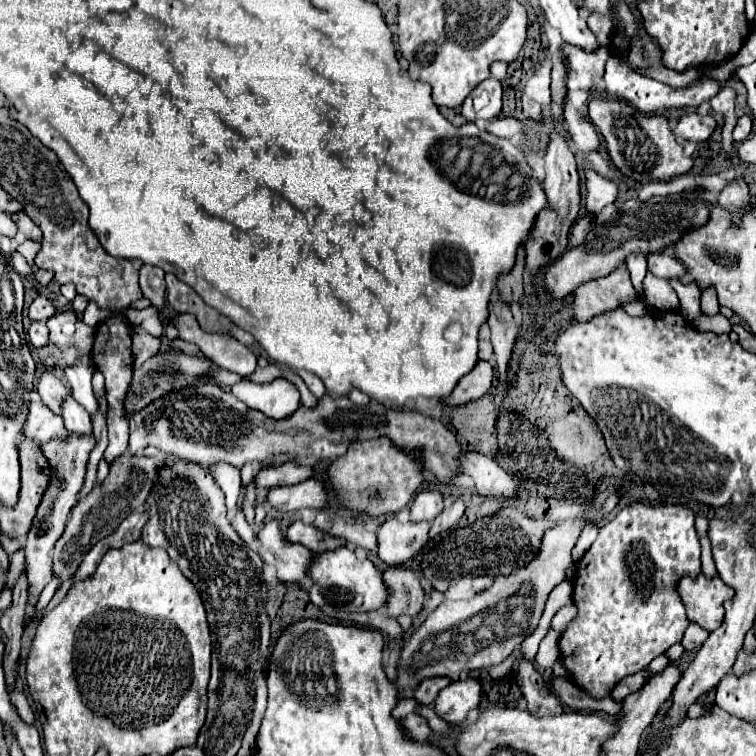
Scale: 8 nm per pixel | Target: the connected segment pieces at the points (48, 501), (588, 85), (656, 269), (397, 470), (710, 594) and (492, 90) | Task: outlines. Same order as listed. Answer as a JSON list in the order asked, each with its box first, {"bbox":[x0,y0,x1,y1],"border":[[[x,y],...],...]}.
[{"bbox":[24,436,94,626],"border":[[[68,436],[64,442],[60,440],[50,440],[42,444],[42,452],[46,452],[46,458],[50,460],[54,472],[46,490],[46,496],[42,498],[44,502],[38,506],[34,524],[28,532],[28,542],[24,546],[26,552],[26,578],[28,578],[28,602],[26,602],[26,612],[24,612],[24,626],[28,626],[36,614],[36,602],[44,586],[52,578],[52,548],[56,540],[64,532],[66,518],[70,514],[70,508],[76,504],[76,496],[84,484],[84,474],[86,474],[86,462],[88,454],[94,448],[94,436]]]},{"bbox":[566,46,610,92],"border":[[[566,46],[566,60],[570,60],[570,80],[568,90],[584,90],[590,92],[596,78],[604,76],[604,64],[610,58],[610,52],[606,46],[600,46],[596,52],[586,52],[578,46]]]},{"bbox":[648,252,686,280],"border":[[[662,252],[662,254],[654,254],[648,258],[648,270],[664,280],[682,280],[682,276],[686,274],[686,266],[676,260],[674,252]]]},{"bbox":[326,436,428,518],"border":[[[386,436],[350,442],[348,452],[328,466],[326,476],[334,494],[352,514],[368,514],[370,518],[400,512],[408,506],[410,498],[428,484],[422,460],[404,452]]]},{"bbox":[678,574,734,632],"border":[[[700,574],[698,578],[686,576],[678,582],[678,592],[686,606],[690,622],[698,622],[708,632],[716,630],[724,620],[724,602],[734,596],[734,590],[728,588],[720,576],[706,578]]]},{"bbox":[462,78,502,122],"border":[[[488,78],[462,104],[462,116],[468,122],[474,122],[478,118],[490,120],[496,118],[502,108],[502,84],[496,78]]]}]

